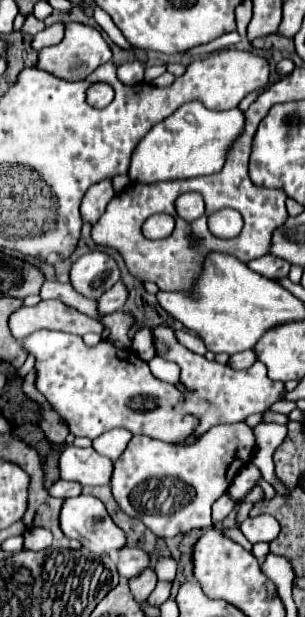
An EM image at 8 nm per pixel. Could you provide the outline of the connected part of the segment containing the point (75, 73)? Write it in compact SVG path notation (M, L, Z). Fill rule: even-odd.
M67 23L67 33L63 41L39 51L37 67L67 81L79 81L79 79L89 77L99 65L107 63L109 59L111 59L111 47L107 45L103 35L95 27L83 25L83 23Z

